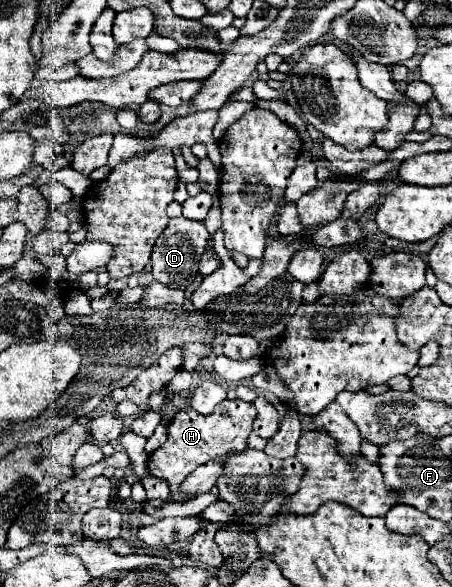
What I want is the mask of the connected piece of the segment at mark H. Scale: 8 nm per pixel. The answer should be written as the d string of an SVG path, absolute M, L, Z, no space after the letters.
M225 399L223 403L219 403L219 407L215 407L215 411L211 415L199 415L191 407L183 407L167 427L169 439L157 451L151 453L149 473L169 483L171 495L175 501L187 501L187 499L179 497L179 493L177 493L181 481L195 467L199 467L211 459L217 459L219 455L247 449L247 437L251 433L253 419L255 419L253 403L245 403L239 399L235 399L235 401Z

